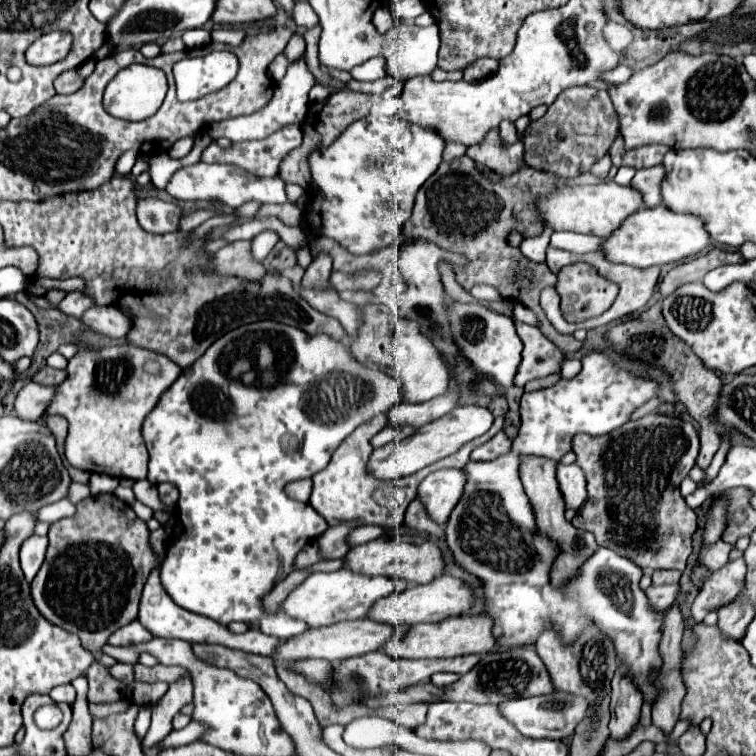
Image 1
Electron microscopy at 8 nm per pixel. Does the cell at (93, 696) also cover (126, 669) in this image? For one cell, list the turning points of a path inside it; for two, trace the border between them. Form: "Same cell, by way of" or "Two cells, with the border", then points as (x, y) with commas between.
Two cells, with the border (110, 667), (110, 673), (111, 676), (113, 676), (113, 678), (127, 682)

